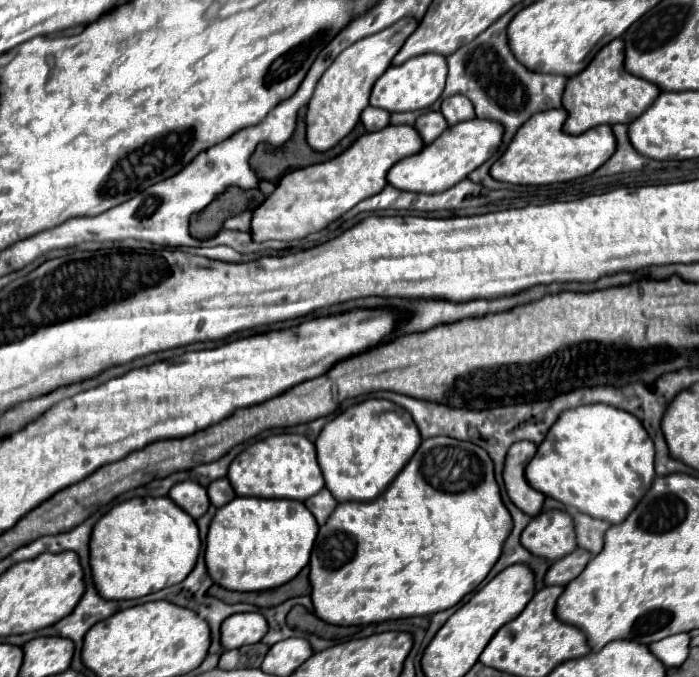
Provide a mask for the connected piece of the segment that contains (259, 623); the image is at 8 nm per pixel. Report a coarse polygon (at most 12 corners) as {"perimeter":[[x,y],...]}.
{"perimeter":[[236,613],[220,625],[224,649],[258,643],[268,633],[260,613]]}

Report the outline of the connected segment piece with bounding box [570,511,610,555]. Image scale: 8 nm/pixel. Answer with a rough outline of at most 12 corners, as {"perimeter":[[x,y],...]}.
{"perimeter":[[570,513],[578,547],[592,555],[602,551],[610,523]]}

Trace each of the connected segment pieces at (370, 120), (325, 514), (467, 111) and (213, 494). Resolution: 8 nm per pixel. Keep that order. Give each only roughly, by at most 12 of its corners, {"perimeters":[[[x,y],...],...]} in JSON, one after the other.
{"perimeters":[[[366,107],[360,121],[366,131],[380,131],[390,123],[390,113]],[[328,489],[306,499],[304,505],[324,525],[336,507]],[[462,95],[442,101],[448,125],[474,119],[474,105]],[[216,479],[208,485],[214,507],[230,503],[236,497],[228,479]]]}

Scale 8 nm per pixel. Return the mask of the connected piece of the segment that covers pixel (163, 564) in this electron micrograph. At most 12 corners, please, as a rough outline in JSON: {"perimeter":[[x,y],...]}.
{"perimeter":[[168,497],[102,515],[90,569],[104,599],[186,579],[196,521]]}

